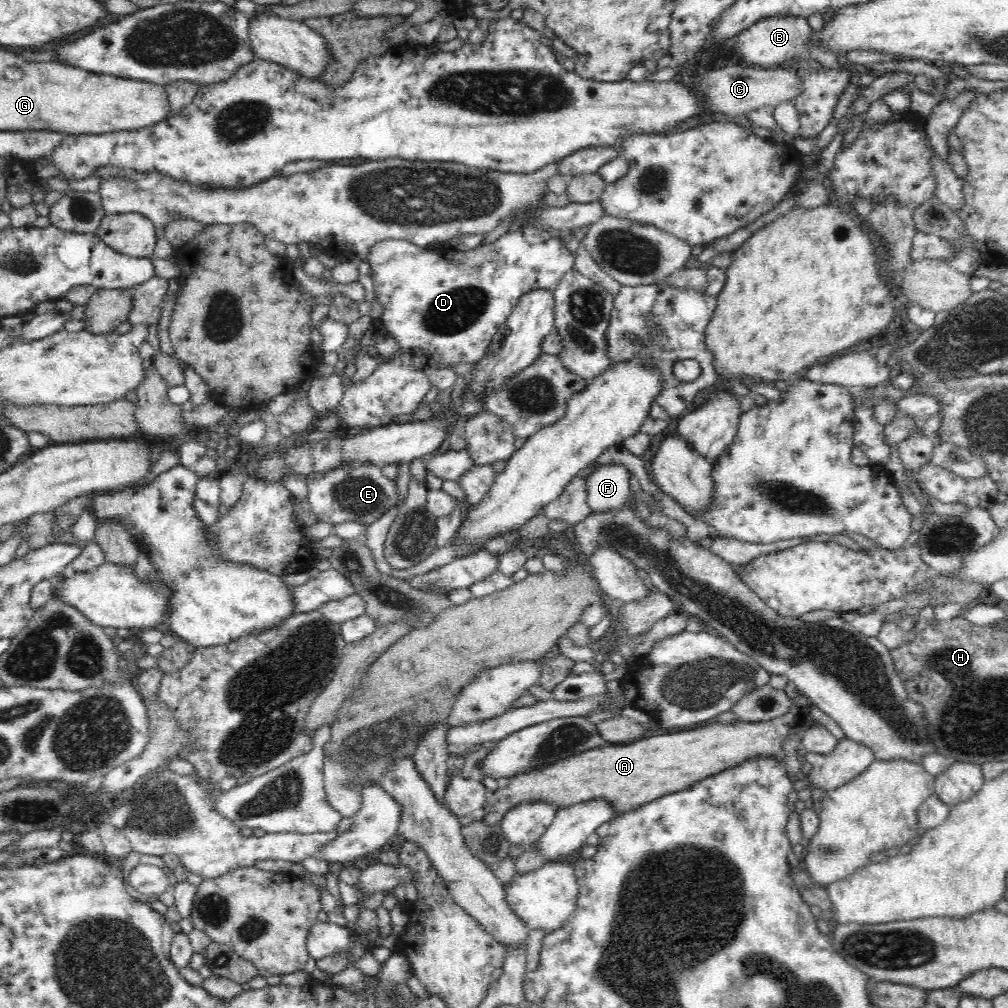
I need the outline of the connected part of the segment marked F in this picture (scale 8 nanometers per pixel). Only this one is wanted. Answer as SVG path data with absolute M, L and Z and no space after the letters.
M616 459L598 465L586 478L587 505L591 512L620 510L630 494L630 470Z

